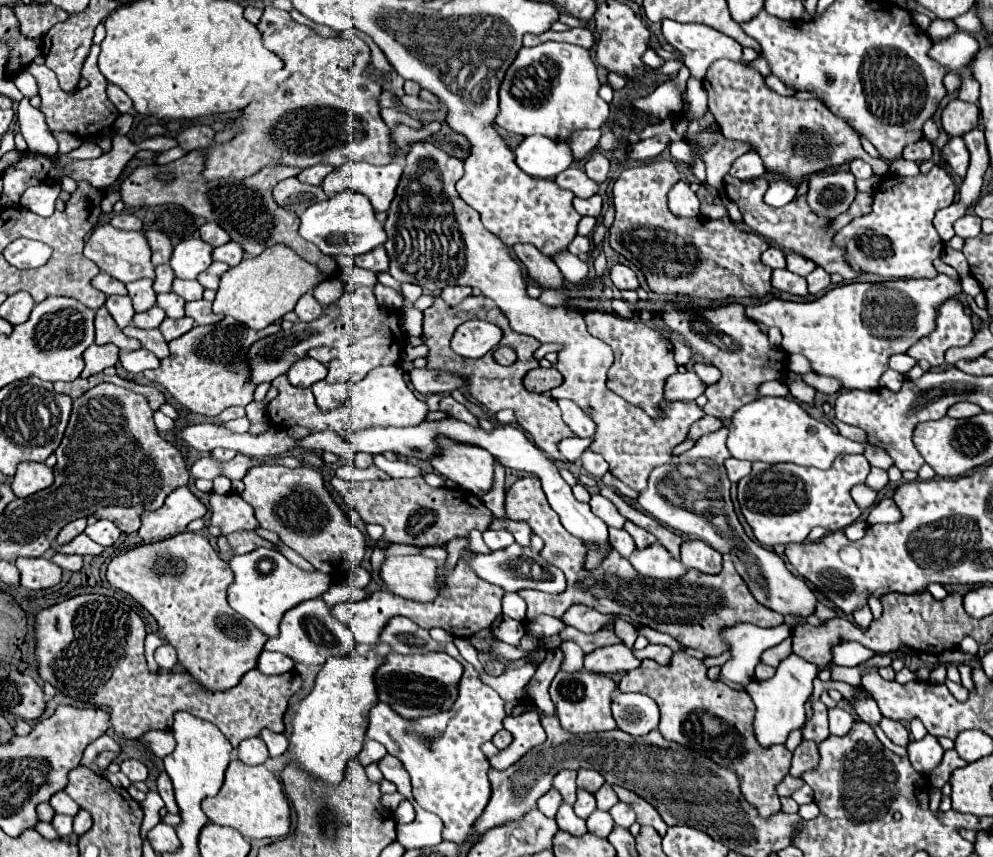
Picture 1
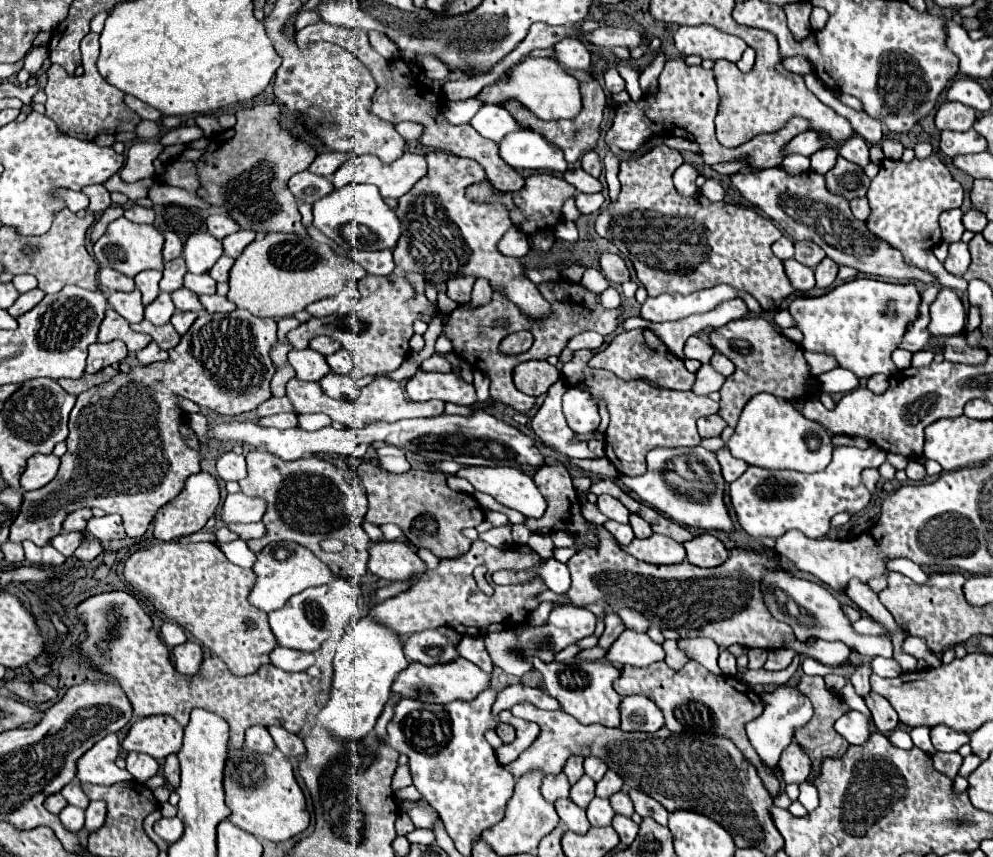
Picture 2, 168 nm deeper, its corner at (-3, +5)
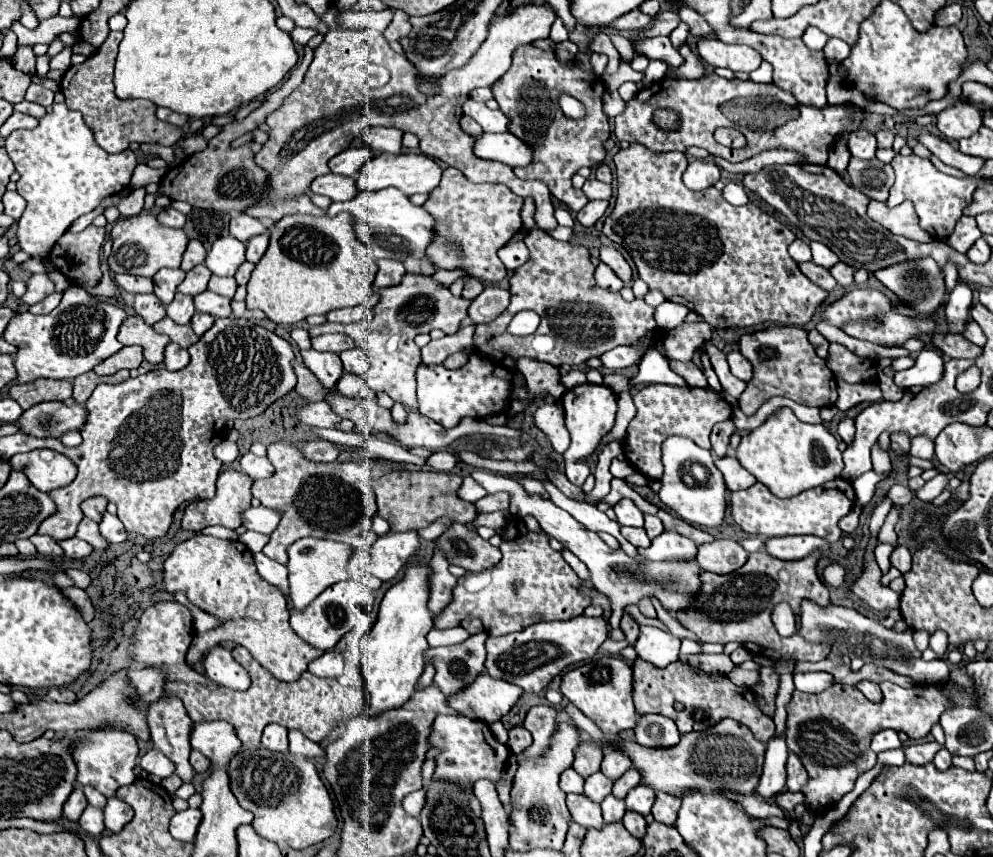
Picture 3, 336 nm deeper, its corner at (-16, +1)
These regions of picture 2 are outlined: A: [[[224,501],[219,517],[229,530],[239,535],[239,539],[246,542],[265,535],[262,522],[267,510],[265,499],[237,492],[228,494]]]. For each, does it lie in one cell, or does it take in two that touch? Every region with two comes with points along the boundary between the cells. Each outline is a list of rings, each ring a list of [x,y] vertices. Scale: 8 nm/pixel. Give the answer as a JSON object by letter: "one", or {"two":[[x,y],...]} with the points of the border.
{"A":{"two":[[261,521],[244,523],[227,524]]}}

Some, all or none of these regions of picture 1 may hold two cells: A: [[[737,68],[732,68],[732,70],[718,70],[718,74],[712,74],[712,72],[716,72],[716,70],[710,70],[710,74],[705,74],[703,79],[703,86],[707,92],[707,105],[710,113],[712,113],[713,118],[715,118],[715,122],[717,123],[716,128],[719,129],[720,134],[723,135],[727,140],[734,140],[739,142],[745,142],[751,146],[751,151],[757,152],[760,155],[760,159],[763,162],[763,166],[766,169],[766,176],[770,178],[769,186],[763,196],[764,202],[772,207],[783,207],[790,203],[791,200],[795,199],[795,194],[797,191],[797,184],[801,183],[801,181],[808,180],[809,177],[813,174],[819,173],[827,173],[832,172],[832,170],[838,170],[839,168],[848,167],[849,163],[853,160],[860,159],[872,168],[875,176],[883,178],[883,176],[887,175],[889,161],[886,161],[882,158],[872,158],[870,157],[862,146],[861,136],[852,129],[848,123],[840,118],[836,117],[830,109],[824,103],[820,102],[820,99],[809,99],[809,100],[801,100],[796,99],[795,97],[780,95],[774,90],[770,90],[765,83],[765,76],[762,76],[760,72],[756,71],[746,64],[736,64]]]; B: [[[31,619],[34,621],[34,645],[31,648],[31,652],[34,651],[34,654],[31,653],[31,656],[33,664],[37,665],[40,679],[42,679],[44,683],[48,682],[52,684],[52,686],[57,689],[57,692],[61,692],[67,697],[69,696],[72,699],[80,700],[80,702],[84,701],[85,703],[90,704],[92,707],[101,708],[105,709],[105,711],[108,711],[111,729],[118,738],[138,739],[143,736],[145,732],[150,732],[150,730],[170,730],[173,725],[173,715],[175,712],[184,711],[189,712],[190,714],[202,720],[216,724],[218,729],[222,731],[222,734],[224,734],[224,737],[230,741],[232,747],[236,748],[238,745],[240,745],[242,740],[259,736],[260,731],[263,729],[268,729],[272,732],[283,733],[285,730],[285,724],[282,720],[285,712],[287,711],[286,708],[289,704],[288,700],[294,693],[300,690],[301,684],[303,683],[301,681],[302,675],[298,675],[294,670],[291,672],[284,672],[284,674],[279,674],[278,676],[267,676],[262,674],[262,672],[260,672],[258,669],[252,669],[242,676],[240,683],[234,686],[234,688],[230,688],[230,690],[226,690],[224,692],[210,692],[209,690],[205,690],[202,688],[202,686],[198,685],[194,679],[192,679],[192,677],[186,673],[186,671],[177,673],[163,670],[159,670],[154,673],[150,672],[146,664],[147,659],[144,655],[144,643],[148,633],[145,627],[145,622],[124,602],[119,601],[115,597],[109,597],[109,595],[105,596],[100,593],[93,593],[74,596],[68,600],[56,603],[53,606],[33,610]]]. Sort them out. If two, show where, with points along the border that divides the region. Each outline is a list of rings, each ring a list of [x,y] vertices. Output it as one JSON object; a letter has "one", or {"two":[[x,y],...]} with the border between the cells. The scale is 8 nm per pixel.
{"A":{"two":[[770,179],[772,177],[782,177],[796,184]]},"B":"one"}

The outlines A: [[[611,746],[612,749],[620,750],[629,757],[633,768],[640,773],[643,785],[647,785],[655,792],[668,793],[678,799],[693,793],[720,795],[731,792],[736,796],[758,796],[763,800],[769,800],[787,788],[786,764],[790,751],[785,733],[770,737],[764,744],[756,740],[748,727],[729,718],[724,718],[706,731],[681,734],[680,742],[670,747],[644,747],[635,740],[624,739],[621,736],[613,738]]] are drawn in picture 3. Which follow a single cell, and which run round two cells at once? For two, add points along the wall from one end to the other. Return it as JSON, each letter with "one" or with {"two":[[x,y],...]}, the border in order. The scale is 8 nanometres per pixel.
{"A":{"two":[[765,743],[762,770],[755,789],[757,795]]}}

